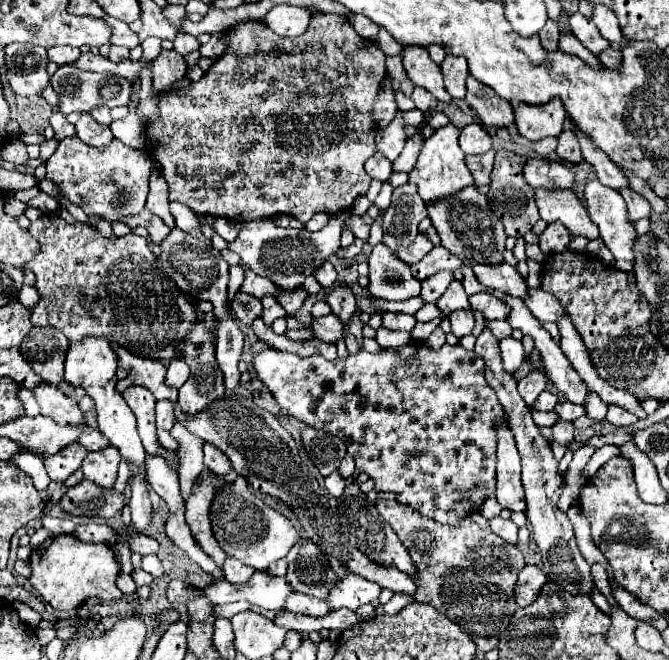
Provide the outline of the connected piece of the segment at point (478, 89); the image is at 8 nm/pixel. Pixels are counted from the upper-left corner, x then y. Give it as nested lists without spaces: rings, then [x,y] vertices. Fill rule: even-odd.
[[[469,75],[465,101],[473,107],[485,127],[509,127],[513,123],[513,107],[507,99],[501,99],[493,89]]]

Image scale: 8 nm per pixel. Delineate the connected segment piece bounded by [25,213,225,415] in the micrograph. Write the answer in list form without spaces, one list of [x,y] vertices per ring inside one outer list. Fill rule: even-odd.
[[[43,213],[37,221],[31,223],[29,233],[41,245],[33,261],[25,265],[25,269],[35,273],[35,289],[41,297],[35,309],[31,311],[33,325],[57,327],[67,335],[69,341],[79,341],[85,337],[113,337],[121,347],[125,347],[133,355],[159,359],[165,363],[173,359],[173,353],[181,353],[189,369],[193,369],[191,377],[179,389],[179,405],[183,411],[189,411],[189,415],[195,415],[195,411],[201,411],[201,407],[207,407],[209,403],[213,403],[213,399],[219,399],[223,395],[223,375],[215,359],[215,335],[203,325],[195,303],[187,295],[181,297],[181,293],[175,289],[177,285],[159,269],[157,259],[153,259],[145,237],[131,233],[109,241],[85,223],[65,223],[59,217],[59,213]],[[175,333],[187,339],[173,341]]]

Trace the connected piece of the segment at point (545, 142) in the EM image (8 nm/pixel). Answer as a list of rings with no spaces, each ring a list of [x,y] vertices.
[[[547,137],[547,139],[541,139],[541,141],[533,143],[533,147],[535,147],[535,153],[537,153],[539,157],[549,157],[549,155],[553,155],[555,149],[557,149],[557,139],[555,139],[555,137]]]

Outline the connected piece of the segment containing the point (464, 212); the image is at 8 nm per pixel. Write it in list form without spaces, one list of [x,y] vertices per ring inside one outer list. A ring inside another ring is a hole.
[[[475,187],[459,191],[457,195],[453,195],[453,199],[445,199],[445,203],[435,203],[433,207],[429,207],[429,217],[441,237],[441,245],[449,253],[459,257],[465,265],[471,267],[473,263],[483,263],[483,265],[503,263],[503,251],[507,241],[503,223],[491,211],[487,197],[481,195]]]

